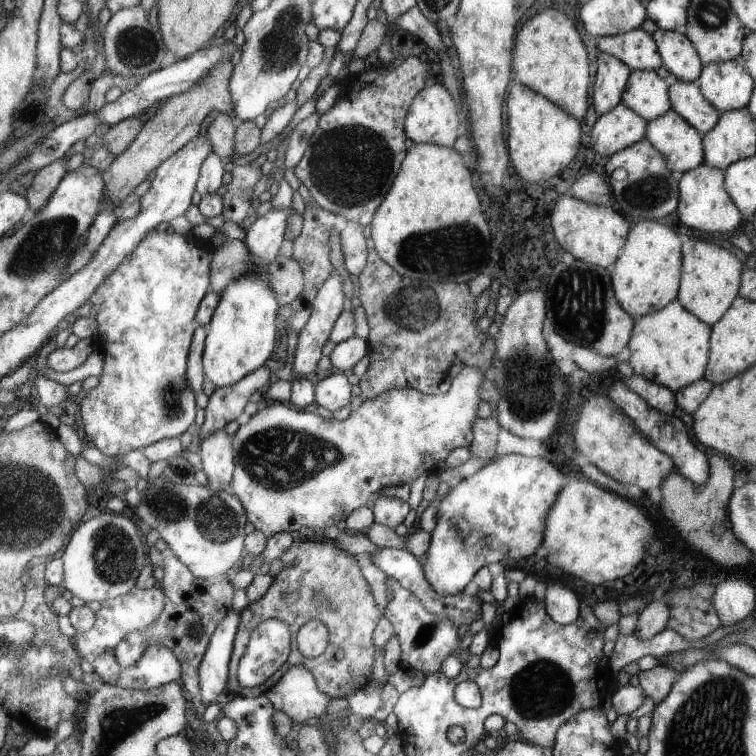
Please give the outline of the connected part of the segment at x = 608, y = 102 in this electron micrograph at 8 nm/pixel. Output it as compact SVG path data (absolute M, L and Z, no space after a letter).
M606 52L597 57L598 68L593 79L592 104L599 115L606 114L623 102L623 93L630 81L631 69L627 63Z

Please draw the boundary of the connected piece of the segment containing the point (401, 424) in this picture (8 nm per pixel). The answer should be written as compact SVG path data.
M464 366L464 368L452 379L451 387L445 394L429 395L420 392L414 388L392 389L384 391L378 397L365 400L356 410L352 410L346 420L337 420L321 417L312 412L306 412L304 409L296 410L296 408L288 408L288 405L282 402L270 402L266 408L258 410L256 414L251 416L250 420L244 425L240 425L238 431L232 437L232 448L234 450L235 472L230 482L232 492L238 498L243 499L244 506L247 507L248 520L254 524L255 528L264 532L269 539L274 534L286 531L293 535L297 535L300 528L330 528L334 524L345 521L351 512L357 508L368 504L370 494L378 492L381 488L402 486L402 484L412 484L418 476L424 473L436 473L437 464L445 461L448 455L455 448L469 447L474 441L474 433L472 430L473 422L478 418L478 407L482 399L480 397L480 388L484 380L488 380L488 372L476 368L476 366Z

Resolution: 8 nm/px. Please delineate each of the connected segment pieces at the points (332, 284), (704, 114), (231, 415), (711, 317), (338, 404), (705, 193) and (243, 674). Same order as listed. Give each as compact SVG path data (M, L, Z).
M334 267L330 278L320 286L320 290L318 290L318 294L316 294L312 316L310 316L308 322L306 322L306 326L297 334L298 344L294 354L293 367L288 369L286 374L293 377L304 378L306 374L310 374L310 372L319 371L317 364L323 356L322 347L326 344L328 337L331 336L332 328L334 328L336 320L338 320L338 317L344 311L342 305L344 304L344 300L346 300L346 296L344 296L344 286L342 284L340 274L338 274L338 270Z
M673 79L671 86L673 109L700 131L710 133L719 124L720 110L708 102L703 91L694 81Z
M262 365L236 384L216 387L205 408L205 420L199 432L200 440L223 430L229 422L236 420L248 401L256 398L264 386L269 386L268 380L272 371Z
M687 240L682 253L682 282L677 299L699 319L710 326L715 325L738 296L738 288L742 284L742 264L734 253L728 252L726 248L701 240Z
M331 371L322 374L321 380L315 384L315 401L324 408L334 412L348 406L352 400L352 385L348 374Z
M700 165L682 173L680 204L677 210L680 222L692 230L706 234L732 234L740 226L742 214L730 196L726 187L726 172L716 166Z
M274 618L263 621L251 634L250 644L239 662L240 686L262 686L288 660L293 642L286 622Z

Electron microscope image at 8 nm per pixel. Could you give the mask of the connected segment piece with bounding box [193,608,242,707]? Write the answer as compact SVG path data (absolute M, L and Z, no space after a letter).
M234 608L227 614L211 637L207 654L199 668L199 680L203 694L200 698L193 698L200 707L216 703L216 698L225 691L229 679L229 662L234 646L234 639L240 626L240 612Z

